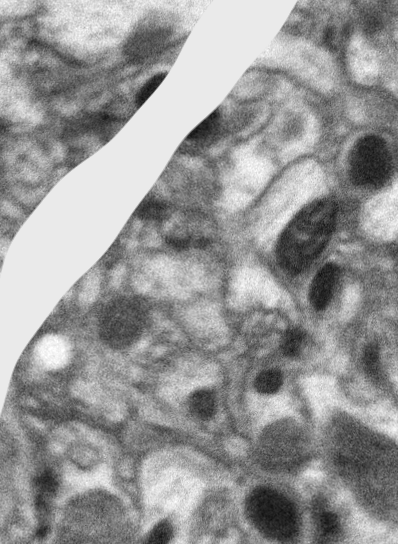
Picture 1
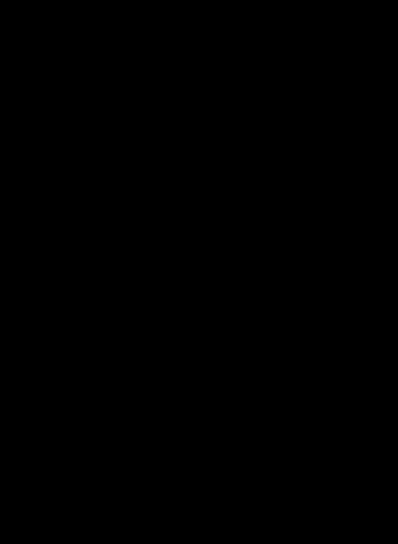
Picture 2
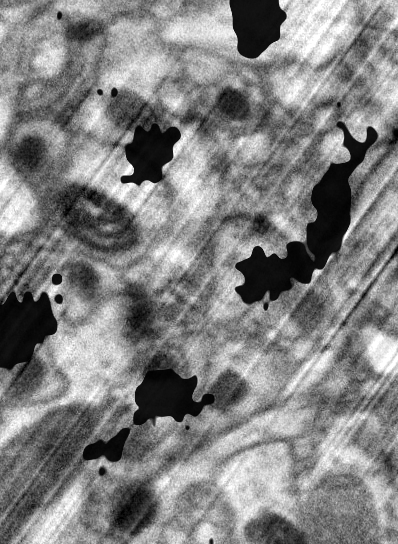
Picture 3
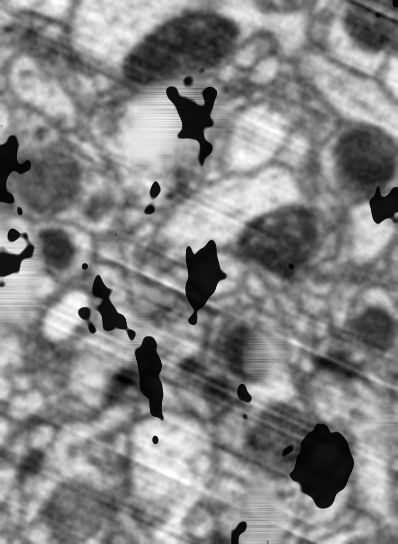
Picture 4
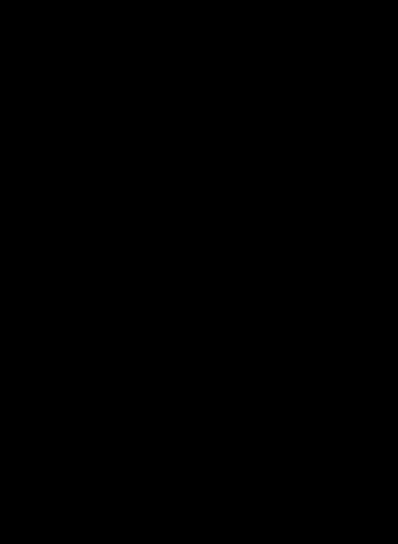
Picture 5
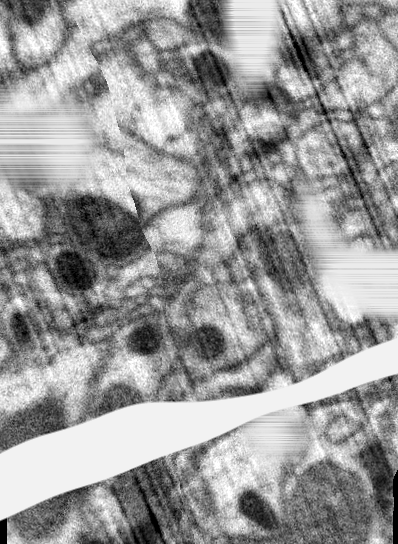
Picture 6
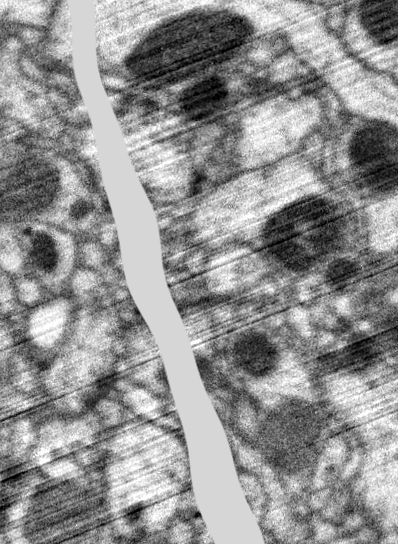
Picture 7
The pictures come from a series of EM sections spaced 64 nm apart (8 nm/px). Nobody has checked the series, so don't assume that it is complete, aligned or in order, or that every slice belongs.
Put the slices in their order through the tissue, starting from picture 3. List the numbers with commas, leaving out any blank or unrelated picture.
3, 1, 6, 7, 4

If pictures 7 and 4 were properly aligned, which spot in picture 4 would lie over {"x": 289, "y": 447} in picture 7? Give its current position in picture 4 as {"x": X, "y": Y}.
{"x": 271, "y": 452}

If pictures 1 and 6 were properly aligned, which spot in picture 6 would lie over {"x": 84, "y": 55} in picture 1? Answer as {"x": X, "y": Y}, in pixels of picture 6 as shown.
{"x": 294, "y": 35}

